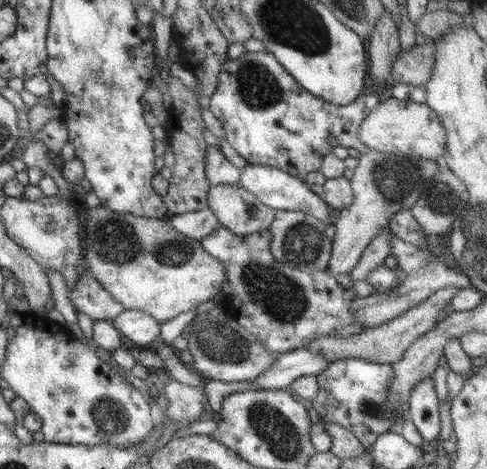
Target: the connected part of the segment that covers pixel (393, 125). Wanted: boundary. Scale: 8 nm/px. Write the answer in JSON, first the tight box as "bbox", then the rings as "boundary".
{"bbox":[359,97,447,161],"boundary":[[[391,97],[387,102],[379,102],[371,110],[361,124],[359,139],[371,150],[435,161],[446,154],[447,130],[426,103],[416,103],[411,99],[401,101]]]}

